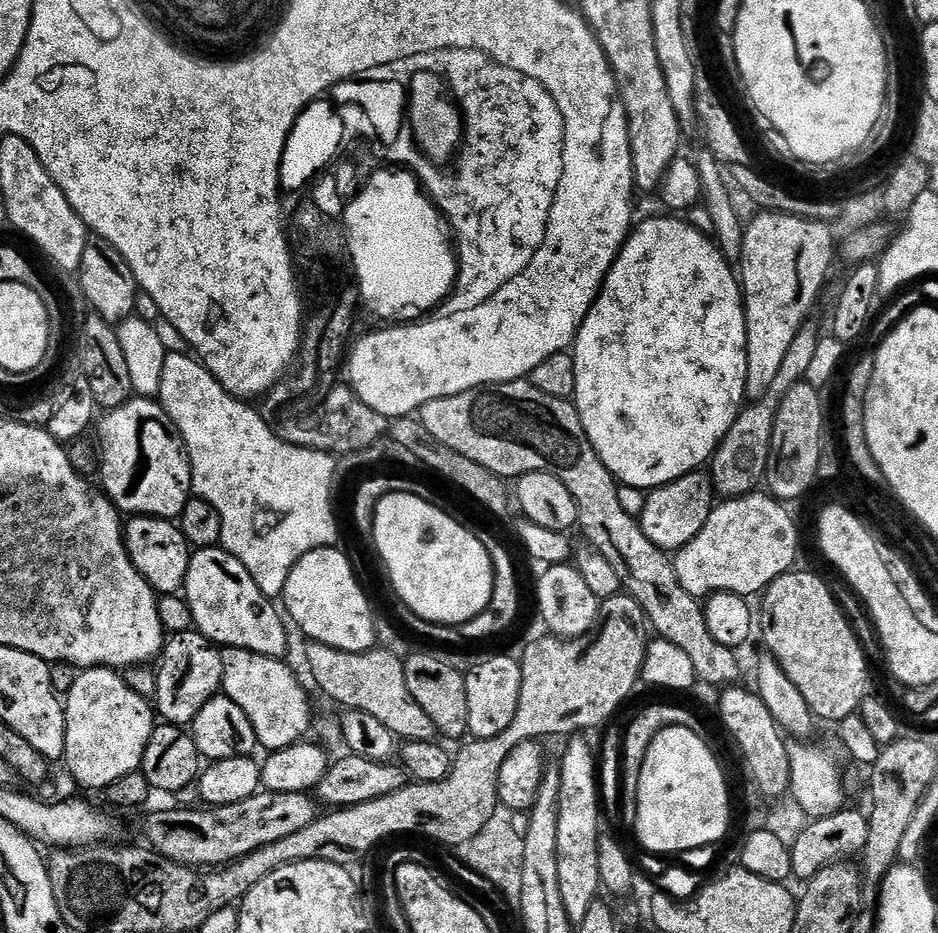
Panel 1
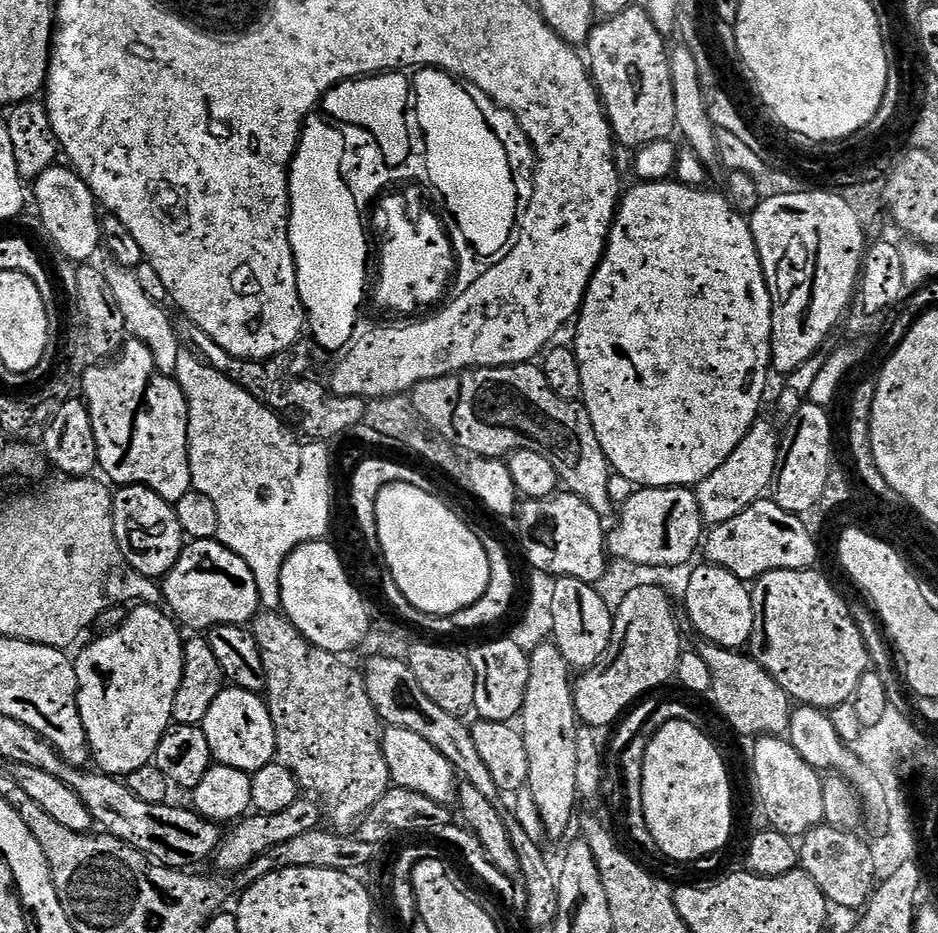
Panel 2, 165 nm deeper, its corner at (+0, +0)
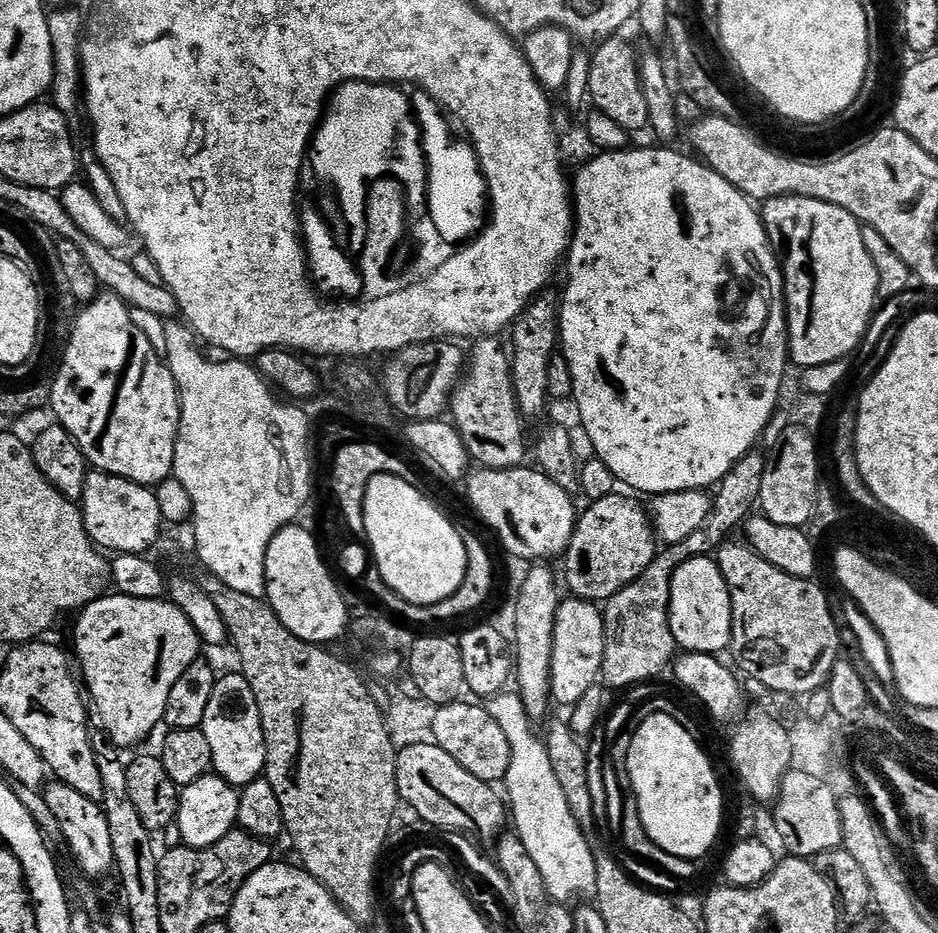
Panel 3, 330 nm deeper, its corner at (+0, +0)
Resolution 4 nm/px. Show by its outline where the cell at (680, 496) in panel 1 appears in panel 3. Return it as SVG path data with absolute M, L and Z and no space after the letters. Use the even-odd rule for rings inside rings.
M613 494L601 500L591 501L588 509L579 513L573 538L569 542L566 555L563 557L564 576L568 579L568 588L573 597L580 597L591 602L607 602L624 587L634 583L650 566L658 553L658 537L652 527L649 513L631 495Z

